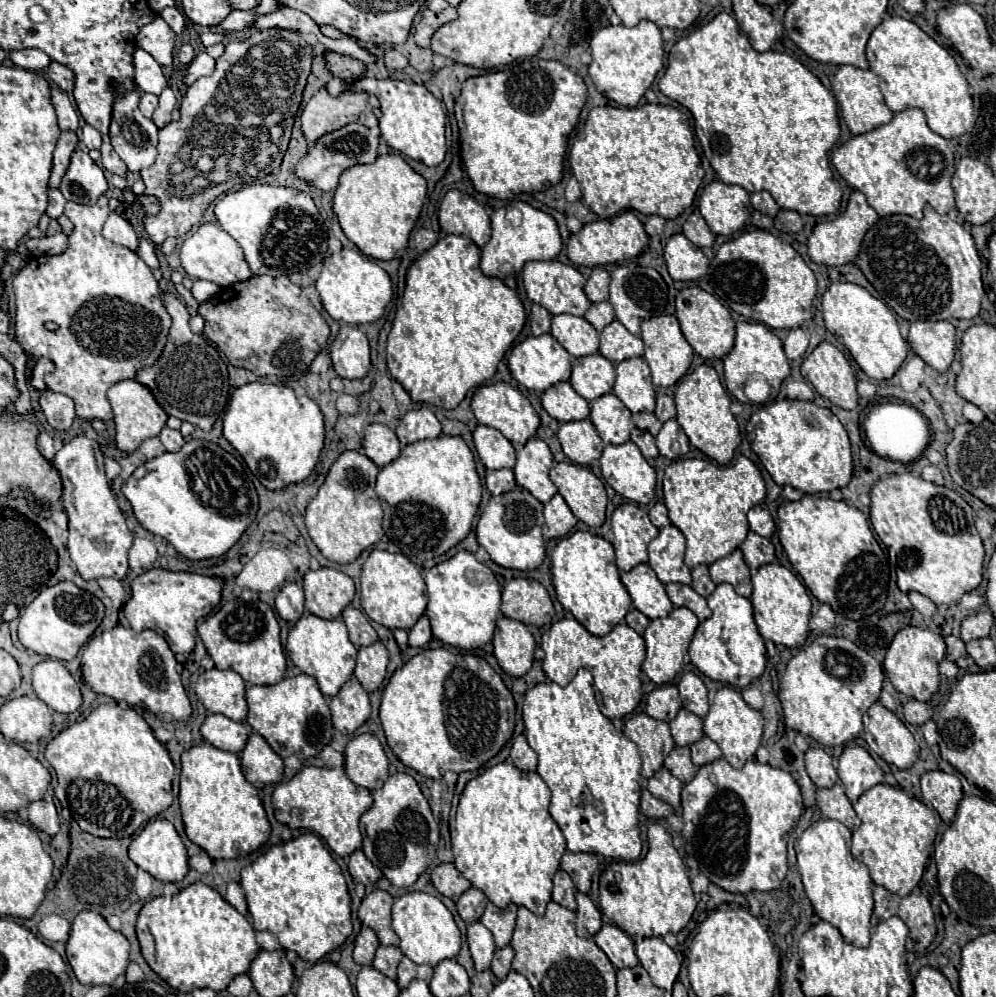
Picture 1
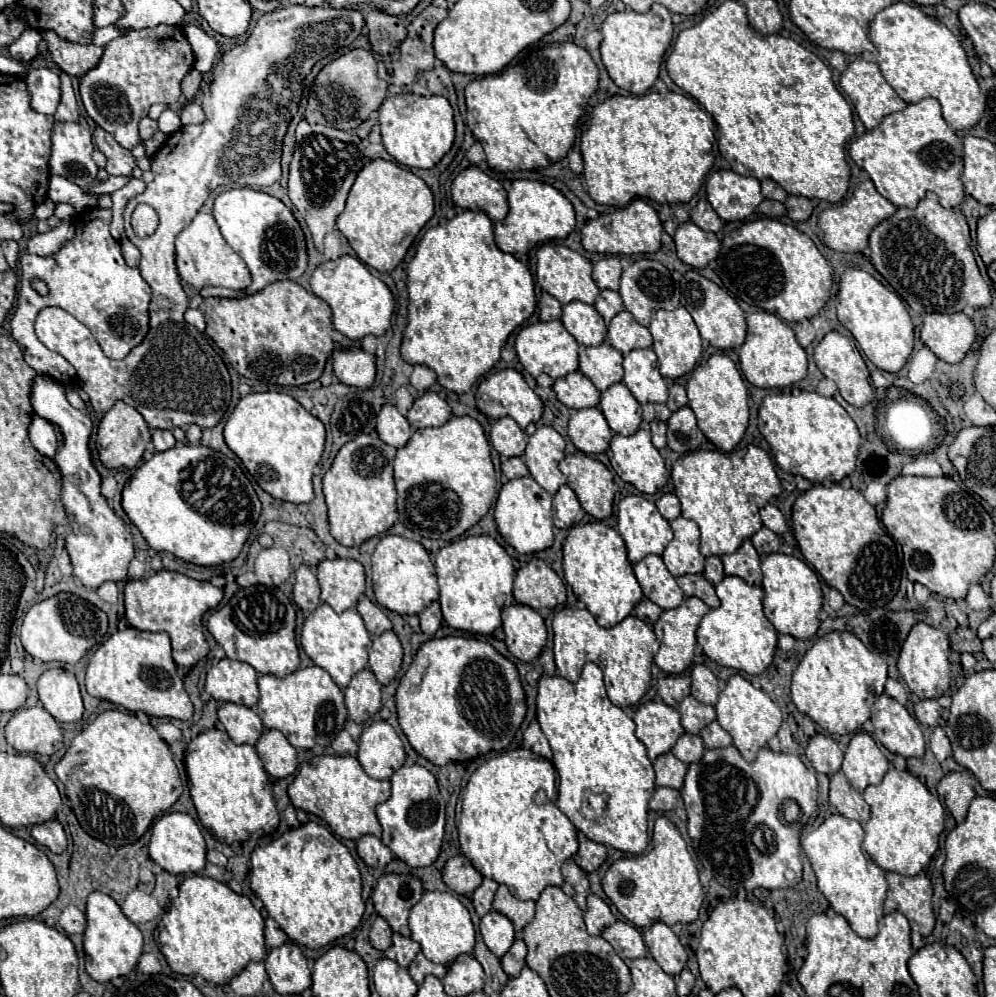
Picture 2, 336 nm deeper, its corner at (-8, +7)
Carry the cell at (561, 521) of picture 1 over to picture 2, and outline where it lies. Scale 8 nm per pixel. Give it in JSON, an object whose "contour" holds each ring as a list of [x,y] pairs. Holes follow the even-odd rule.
{"contour":[[[569,485],[559,487],[557,495],[553,497],[553,505],[555,505],[553,525],[559,527],[559,529],[569,529],[585,517],[585,511],[579,505],[579,499],[577,499],[577,495],[573,493],[573,489]]]}

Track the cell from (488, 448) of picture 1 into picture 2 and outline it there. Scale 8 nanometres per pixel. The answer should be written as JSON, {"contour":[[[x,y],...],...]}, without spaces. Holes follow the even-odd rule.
{"contour":[[[501,417],[491,425],[491,445],[499,455],[519,457],[525,451],[527,437],[511,417]]]}

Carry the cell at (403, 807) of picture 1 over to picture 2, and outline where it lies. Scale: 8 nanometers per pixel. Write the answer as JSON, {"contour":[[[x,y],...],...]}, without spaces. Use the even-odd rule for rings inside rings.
{"contour":[[[403,765],[391,777],[391,797],[377,805],[377,819],[383,827],[383,843],[397,859],[409,867],[429,867],[435,863],[443,843],[445,799],[439,793],[435,777],[421,765]]]}

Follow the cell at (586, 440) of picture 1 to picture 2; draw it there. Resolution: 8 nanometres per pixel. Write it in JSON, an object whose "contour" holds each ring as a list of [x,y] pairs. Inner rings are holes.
{"contour":[[[591,407],[591,409],[579,409],[571,415],[569,437],[579,451],[587,455],[597,455],[597,453],[607,451],[613,433],[601,409]]]}

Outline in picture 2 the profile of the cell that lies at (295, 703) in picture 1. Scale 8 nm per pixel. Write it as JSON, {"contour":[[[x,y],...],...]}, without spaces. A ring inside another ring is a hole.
{"contour":[[[313,665],[307,669],[297,669],[287,677],[259,675],[257,683],[259,701],[253,711],[259,715],[265,729],[281,731],[293,747],[313,749],[315,745],[331,745],[331,741],[343,729],[347,719],[343,691],[333,683],[325,669]]]}

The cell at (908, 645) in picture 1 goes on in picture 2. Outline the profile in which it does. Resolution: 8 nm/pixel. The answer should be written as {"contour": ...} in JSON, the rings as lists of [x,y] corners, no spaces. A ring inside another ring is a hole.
{"contour":[[[917,623],[911,633],[907,635],[901,653],[899,653],[899,673],[903,677],[903,681],[907,683],[907,687],[919,697],[919,699],[935,699],[939,695],[943,695],[949,689],[949,654],[951,652],[950,642],[947,635],[935,627],[929,627],[925,623]]]}

